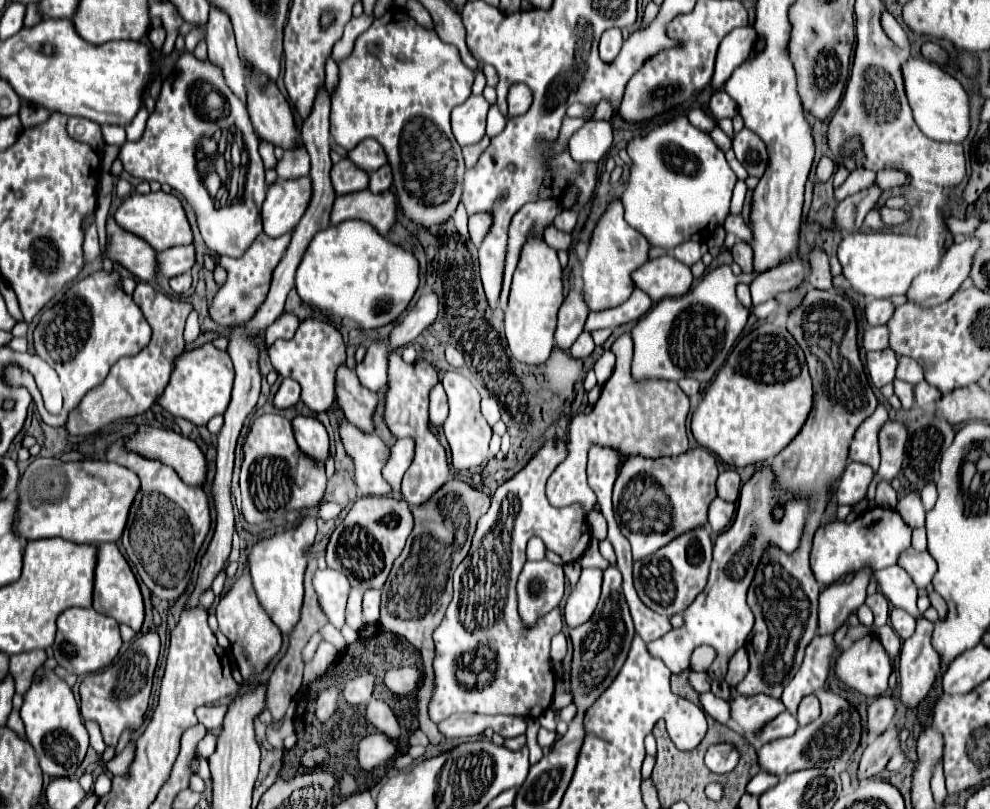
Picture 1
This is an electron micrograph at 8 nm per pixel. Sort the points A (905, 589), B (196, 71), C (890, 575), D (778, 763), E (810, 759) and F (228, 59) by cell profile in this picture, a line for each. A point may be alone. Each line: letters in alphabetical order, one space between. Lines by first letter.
A C
B
D E
F

